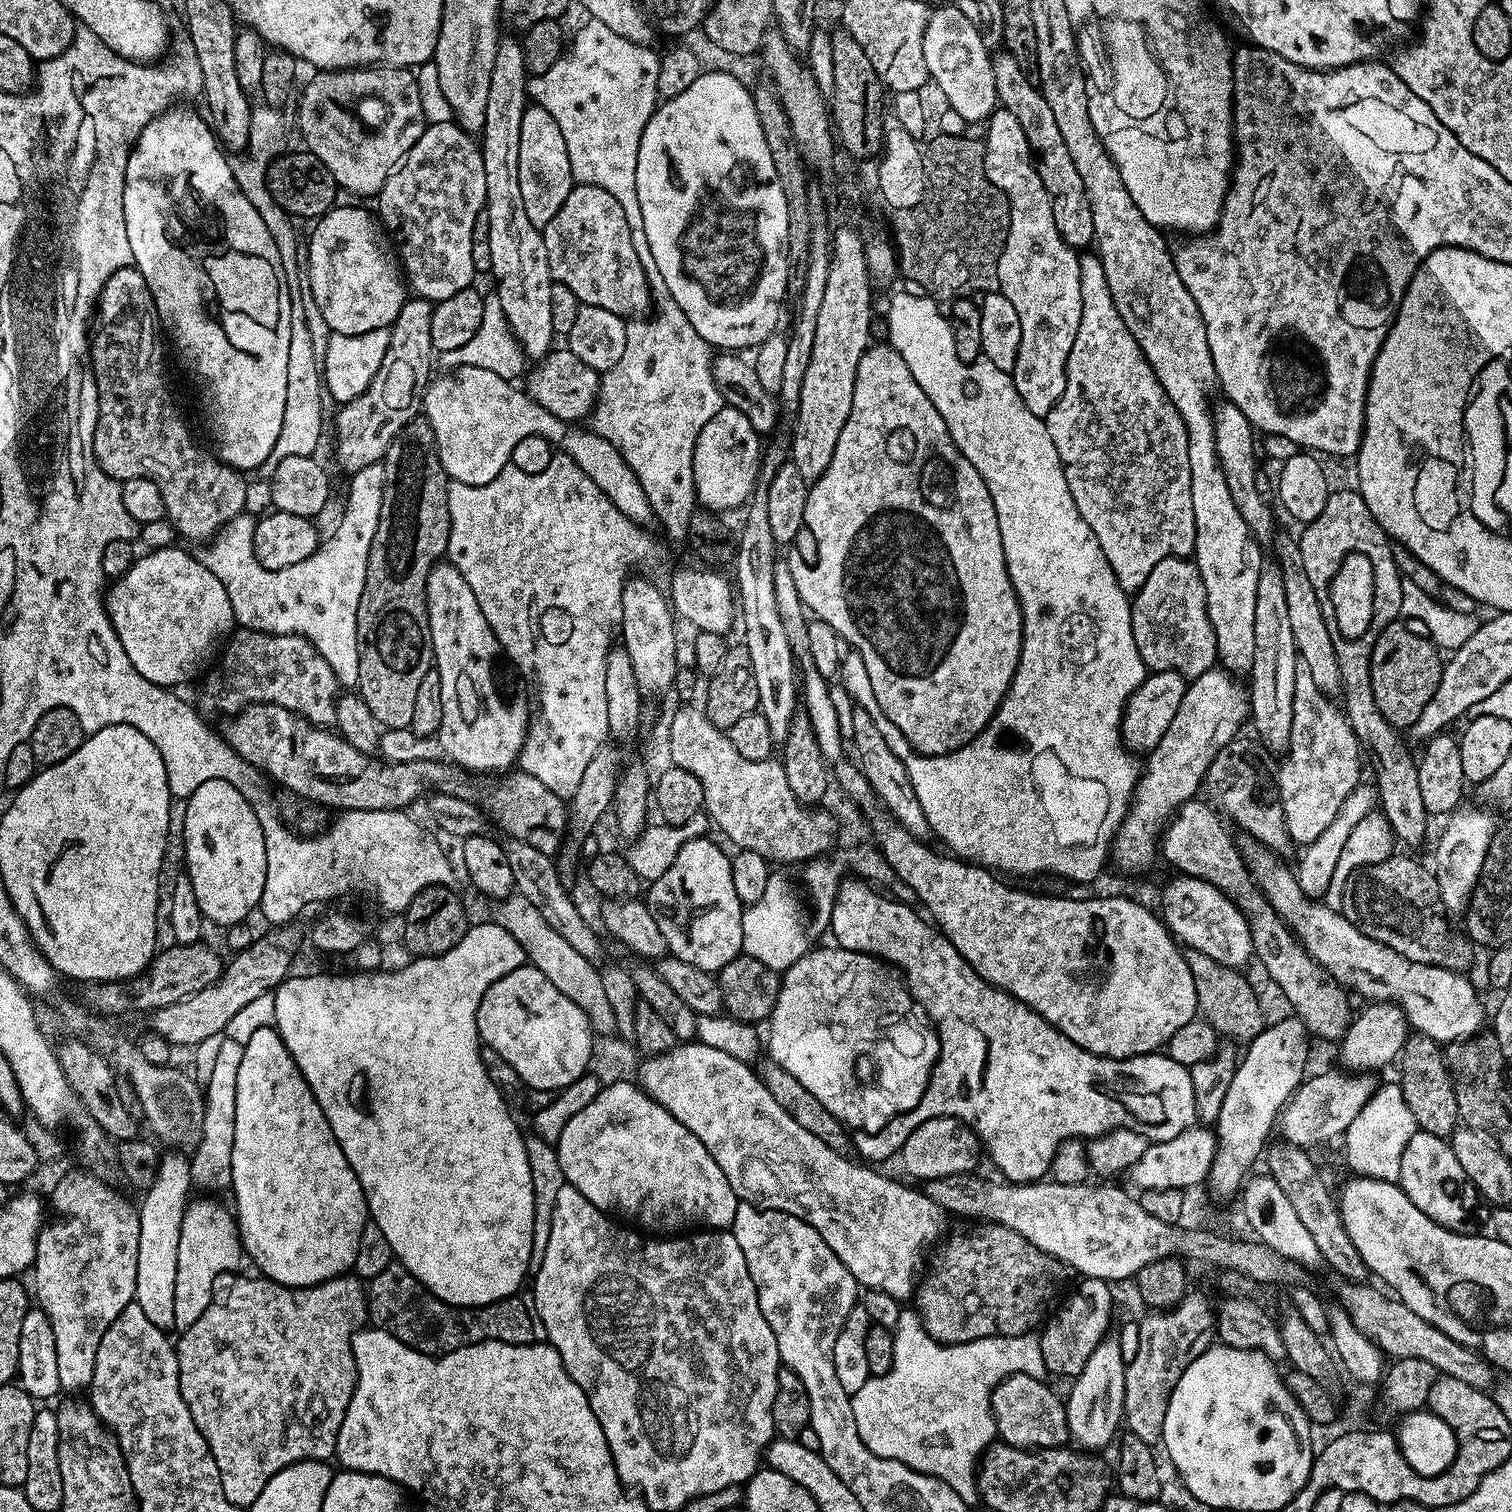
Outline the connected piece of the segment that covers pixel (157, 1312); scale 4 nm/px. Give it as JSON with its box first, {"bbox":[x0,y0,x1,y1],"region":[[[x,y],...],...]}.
{"bbox":[134,1153,192,1331],"region":[[[165,1153],[160,1160],[158,1178],[155,1179],[154,1185],[143,1193],[142,1204],[138,1206],[138,1263],[134,1303],[142,1307],[142,1312],[154,1326],[164,1331],[175,1327],[178,1245],[185,1210],[190,1202],[188,1194],[192,1192],[190,1164],[191,1161],[185,1153]]]}

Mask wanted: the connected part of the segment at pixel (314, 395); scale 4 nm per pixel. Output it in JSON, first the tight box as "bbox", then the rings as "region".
{"bbox":[259,342,326,478],"region":[[[293,342],[286,357],[286,410],[282,414],[282,434],[270,450],[270,458],[260,465],[259,475],[270,478],[278,470],[278,462],[295,456],[312,456],[324,432],[324,400],[326,389],[322,383],[322,368],[314,358],[314,346],[307,342]]]}

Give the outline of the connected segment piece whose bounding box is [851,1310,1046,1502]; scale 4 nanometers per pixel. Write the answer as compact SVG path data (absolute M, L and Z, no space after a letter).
M902 1310L898 1314L898 1326L892 1329L894 1338L894 1362L890 1370L881 1376L869 1376L868 1381L862 1386L862 1390L851 1393L852 1409L854 1410L854 1426L858 1426L858 1434L862 1442L876 1456L881 1456L887 1460L897 1460L911 1468L917 1468L920 1472L925 1472L928 1476L937 1476L946 1486L950 1486L966 1502L977 1499L976 1473L981 1456L984 1455L985 1448L997 1439L996 1420L992 1417L992 1391L1002 1383L1008 1376L1026 1374L1037 1378L1045 1375L1045 1368L1042 1358L1042 1350L1039 1349L1040 1338L1036 1334L1025 1334L1022 1336L987 1336L971 1340L965 1344L940 1344L924 1329L924 1323L920 1321L920 1314L915 1310Z

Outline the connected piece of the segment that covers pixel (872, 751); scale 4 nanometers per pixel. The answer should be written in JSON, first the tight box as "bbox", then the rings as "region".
{"bbox":[848,707,931,838],"region":[[[853,707],[850,712],[848,724],[852,730],[850,744],[854,746],[856,763],[863,772],[863,776],[870,782],[871,788],[880,799],[881,805],[903,826],[911,836],[924,838],[929,835],[931,828],[926,816],[922,814],[921,803],[914,794],[913,784],[909,782],[908,768],[905,761],[901,760],[890,751],[890,746],[882,735],[877,724],[871,716],[862,708]]]}

